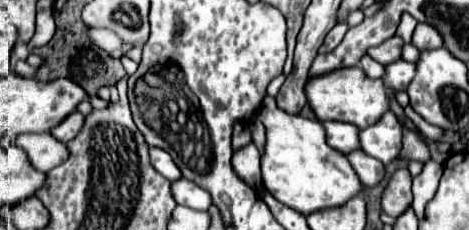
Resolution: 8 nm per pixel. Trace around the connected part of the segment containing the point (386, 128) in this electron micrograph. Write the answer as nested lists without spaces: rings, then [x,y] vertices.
[[[386,112],[378,124],[360,132],[362,150],[384,164],[390,164],[400,156],[402,138],[404,128],[394,112]]]

